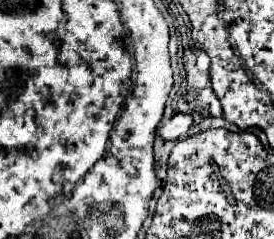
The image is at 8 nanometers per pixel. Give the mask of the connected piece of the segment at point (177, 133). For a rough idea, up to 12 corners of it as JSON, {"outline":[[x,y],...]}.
{"outline":[[177,113],[159,127],[161,139],[179,139],[193,123],[191,115]]}

